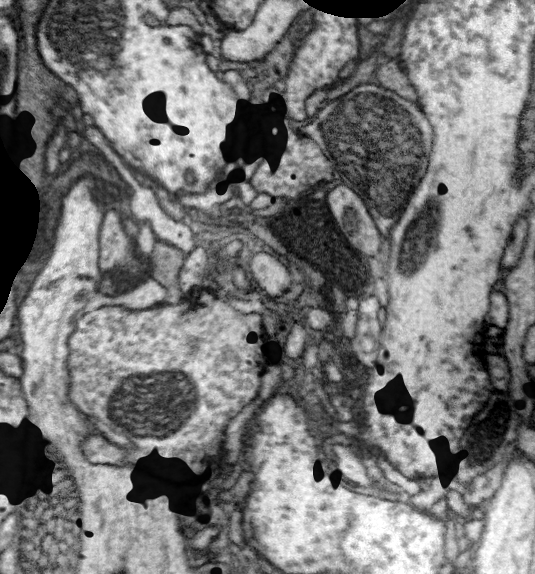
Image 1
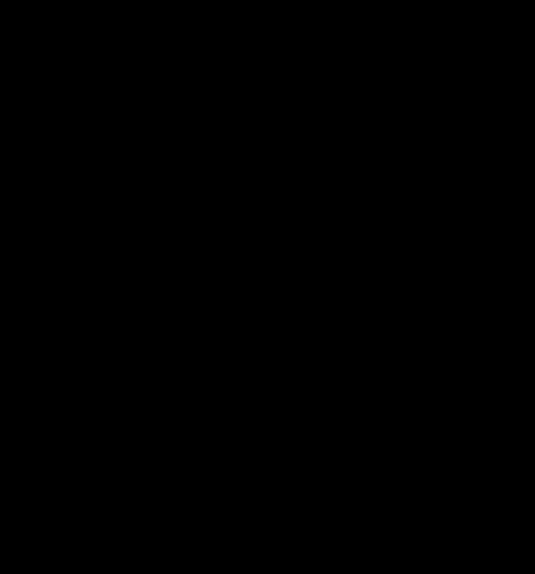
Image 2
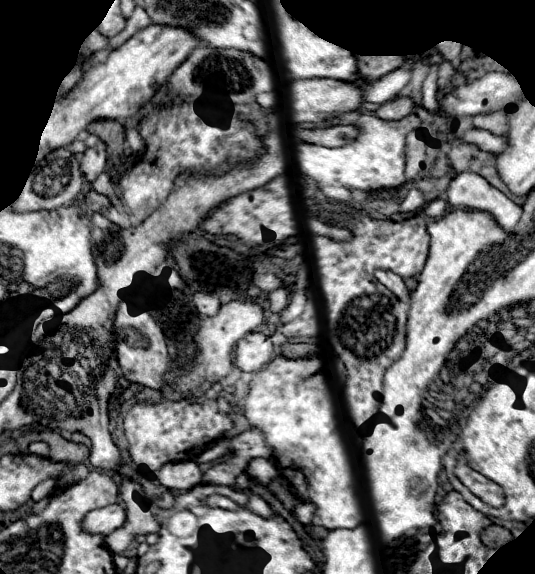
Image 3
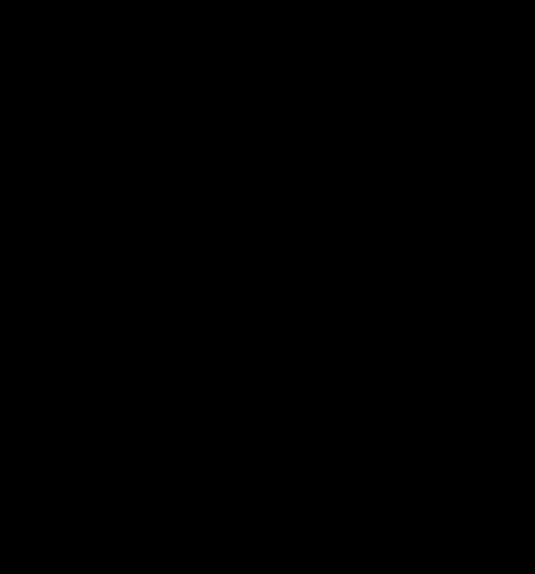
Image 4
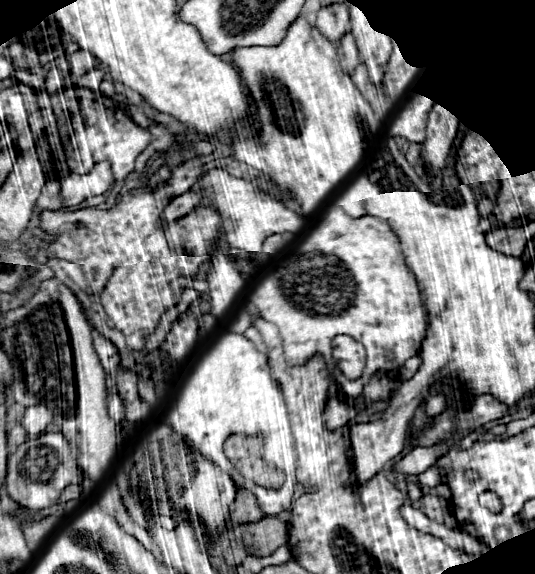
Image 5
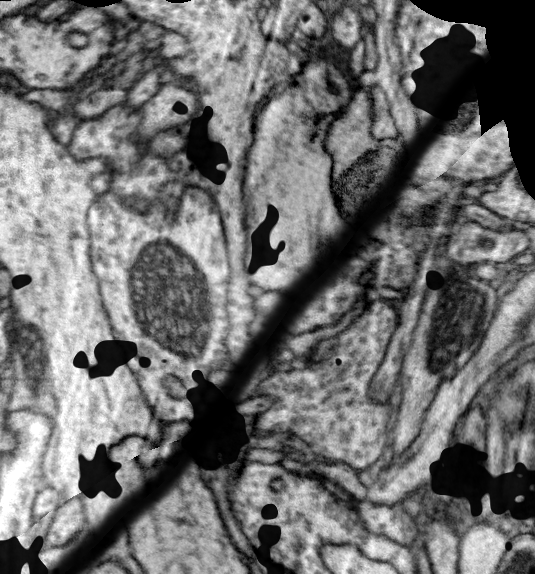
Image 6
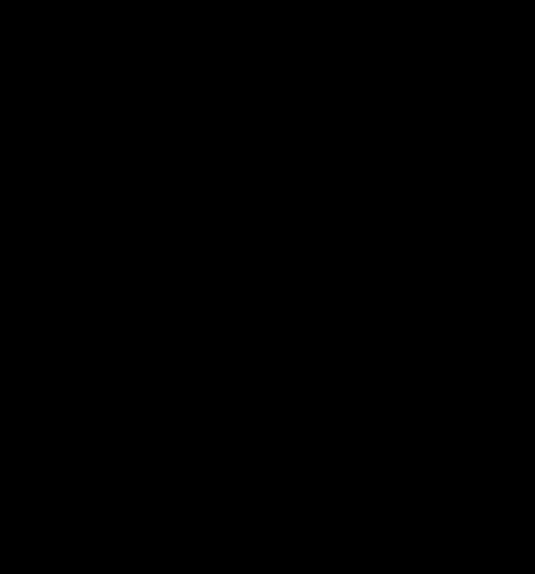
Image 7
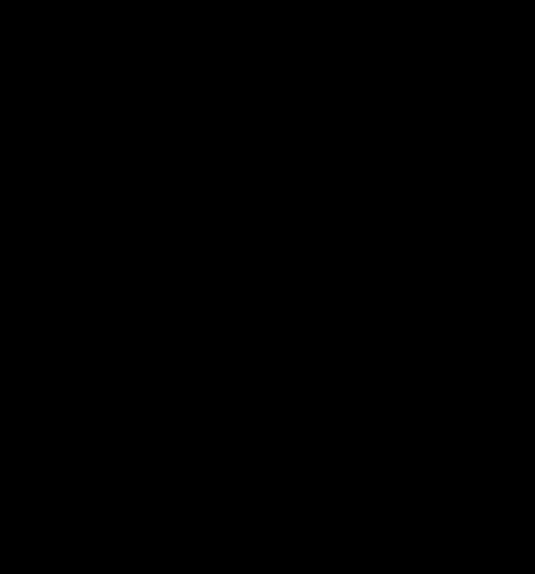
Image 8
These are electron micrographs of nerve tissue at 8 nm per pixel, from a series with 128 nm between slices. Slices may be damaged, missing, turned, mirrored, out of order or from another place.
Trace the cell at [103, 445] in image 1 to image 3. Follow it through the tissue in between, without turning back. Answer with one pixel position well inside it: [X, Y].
[396, 282]

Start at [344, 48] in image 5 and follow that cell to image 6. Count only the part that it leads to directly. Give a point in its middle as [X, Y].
[46, 502]

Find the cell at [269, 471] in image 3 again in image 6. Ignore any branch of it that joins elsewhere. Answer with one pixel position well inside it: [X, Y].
[166, 142]

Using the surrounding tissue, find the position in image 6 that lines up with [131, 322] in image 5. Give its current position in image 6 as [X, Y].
[365, 326]

